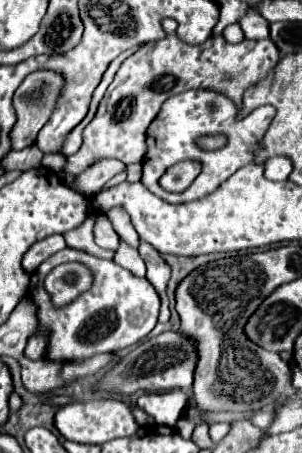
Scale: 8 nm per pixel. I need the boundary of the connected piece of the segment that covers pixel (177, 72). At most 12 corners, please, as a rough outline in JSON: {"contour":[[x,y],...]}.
{"contour":[[170,33],[120,65],[80,151],[138,163],[168,97],[224,91],[242,103],[280,53],[270,39],[186,45]]}

